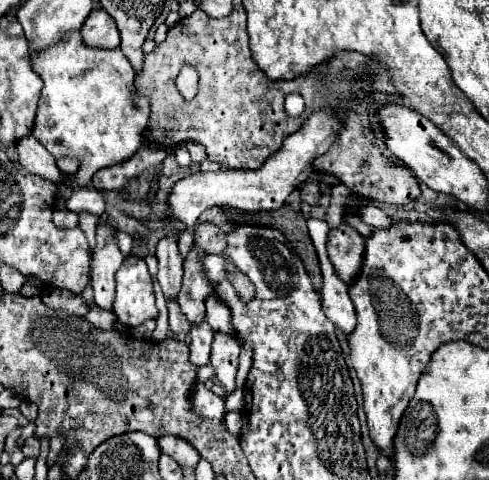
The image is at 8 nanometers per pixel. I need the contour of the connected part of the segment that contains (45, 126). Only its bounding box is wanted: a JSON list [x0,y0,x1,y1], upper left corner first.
[32,33,150,187]

